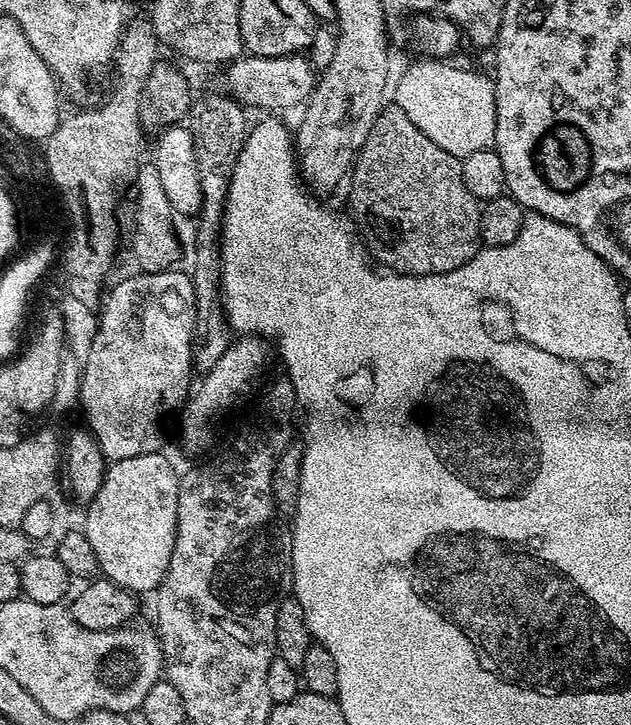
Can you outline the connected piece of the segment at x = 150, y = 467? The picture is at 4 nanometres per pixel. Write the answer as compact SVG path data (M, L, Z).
M158 451L138 454L138 458L122 458L115 461L104 476L104 485L85 511L88 513L84 516L82 531L86 538L90 538L94 554L98 554L98 566L103 579L114 582L119 588L125 588L133 594L155 593L170 566L170 554L174 554L176 523L180 513L180 476L172 469L171 462L164 455L163 451Z

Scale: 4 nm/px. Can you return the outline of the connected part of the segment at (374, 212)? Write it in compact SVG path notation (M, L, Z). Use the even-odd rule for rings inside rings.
M388 106L380 113L366 138L366 142L360 148L360 155L356 157L356 163L350 173L353 212L351 215L354 217L355 223L362 229L363 235L366 237L367 247L377 265L393 272L406 272L410 276L433 276L434 274L446 274L458 270L466 262L473 260L481 251L480 210L482 204L481 201L474 198L474 194L470 194L470 190L466 190L466 182L462 182L460 162L461 157L442 150L442 146L438 146L438 142L430 142L430 138L426 138L426 134L422 134L422 130L418 130L418 126L414 126L414 122L410 122L410 118L406 118L406 114L400 108Z

